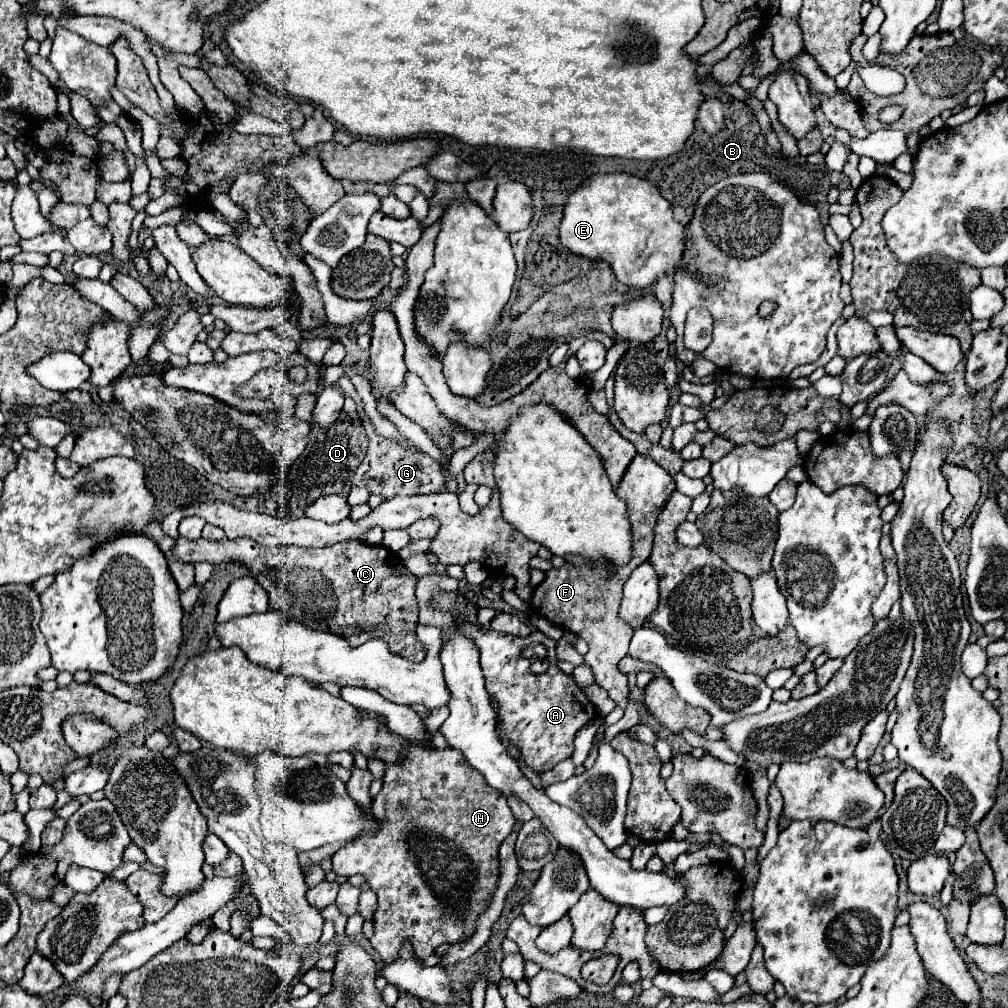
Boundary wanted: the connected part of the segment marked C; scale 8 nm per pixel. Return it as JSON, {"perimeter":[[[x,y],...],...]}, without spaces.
{"perimeter":[[[183,536],[177,538],[175,544],[175,556],[181,562],[197,564],[197,562],[209,562],[209,564],[225,564],[225,562],[237,562],[245,568],[249,568],[251,576],[261,584],[261,588],[271,598],[271,608],[285,614],[287,618],[295,618],[297,622],[305,624],[307,628],[325,630],[337,636],[343,636],[349,646],[361,646],[369,638],[381,638],[389,644],[393,654],[399,654],[407,660],[421,662],[425,658],[425,648],[415,636],[417,628],[417,616],[419,616],[419,604],[415,596],[417,576],[411,574],[405,566],[405,562],[393,554],[385,546],[371,546],[361,540],[343,540],[335,546],[327,548],[301,548],[301,546],[275,546],[267,548],[261,546],[249,538],[237,538],[237,540],[187,540]]]}

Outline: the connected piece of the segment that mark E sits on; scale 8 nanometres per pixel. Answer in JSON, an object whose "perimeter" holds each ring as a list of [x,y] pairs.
{"perimeter":[[[597,174],[581,184],[565,204],[559,238],[561,244],[577,256],[609,262],[617,280],[635,290],[647,290],[659,276],[685,268],[685,226],[673,218],[673,204],[659,194],[655,184],[629,174]]]}

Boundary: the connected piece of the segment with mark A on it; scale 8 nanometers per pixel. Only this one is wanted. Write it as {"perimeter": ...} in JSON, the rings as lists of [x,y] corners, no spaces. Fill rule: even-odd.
{"perimeter":[[[465,624],[463,632],[475,640],[481,652],[481,668],[485,676],[485,688],[499,702],[499,714],[503,722],[505,736],[511,744],[515,744],[523,760],[535,770],[551,770],[561,760],[573,754],[573,738],[579,728],[583,728],[591,718],[595,718],[597,710],[585,696],[585,692],[575,684],[575,680],[563,674],[557,668],[555,656],[555,640],[547,638],[541,632],[531,632],[527,638],[501,634],[491,628],[477,630],[475,624]],[[529,644],[543,644],[547,648],[551,666],[543,674],[533,674],[529,670],[527,658],[523,658],[523,650]]]}

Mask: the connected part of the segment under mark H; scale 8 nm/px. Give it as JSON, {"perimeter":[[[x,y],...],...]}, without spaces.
{"perimeter":[[[407,748],[405,750],[405,760],[401,764],[387,764],[385,766],[385,776],[383,776],[383,788],[381,792],[373,798],[373,804],[371,804],[371,812],[375,816],[375,822],[377,822],[377,828],[375,832],[367,834],[367,836],[361,836],[357,840],[353,840],[351,844],[343,846],[335,856],[333,856],[333,870],[339,874],[339,876],[353,876],[353,874],[363,874],[371,886],[371,890],[377,894],[379,898],[379,908],[375,910],[373,914],[373,928],[375,928],[375,934],[371,938],[371,946],[379,952],[381,956],[381,962],[383,964],[393,964],[395,960],[399,960],[401,956],[401,948],[403,948],[403,942],[409,942],[411,948],[413,948],[413,954],[417,960],[421,958],[427,958],[435,952],[437,946],[441,944],[457,944],[457,942],[465,942],[469,940],[473,934],[475,934],[475,928],[477,928],[477,920],[479,916],[489,908],[491,900],[493,900],[493,894],[497,890],[497,880],[499,880],[499,846],[501,842],[509,836],[509,832],[513,830],[513,824],[515,824],[515,818],[513,818],[513,812],[507,804],[507,798],[505,794],[497,792],[495,788],[491,788],[489,784],[485,784],[485,778],[465,760],[465,756],[453,748],[445,748],[445,750],[437,750],[437,748]]]}

